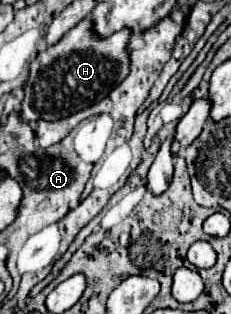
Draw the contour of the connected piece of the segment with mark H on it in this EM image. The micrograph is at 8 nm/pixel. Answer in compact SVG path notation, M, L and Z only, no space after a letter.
M85 17L57 45L41 51L31 63L31 75L25 83L25 99L19 109L21 121L57 121L105 99L129 73L129 33L129 29L123 29L107 39L99 39Z

